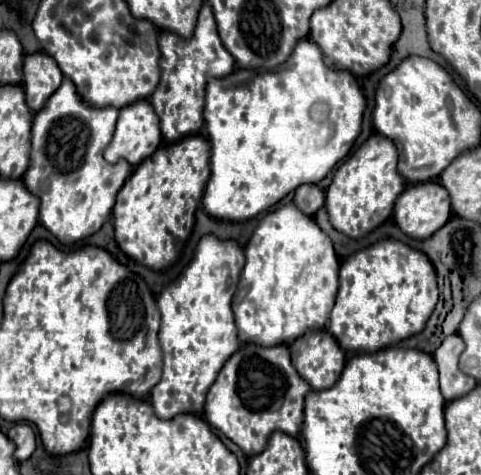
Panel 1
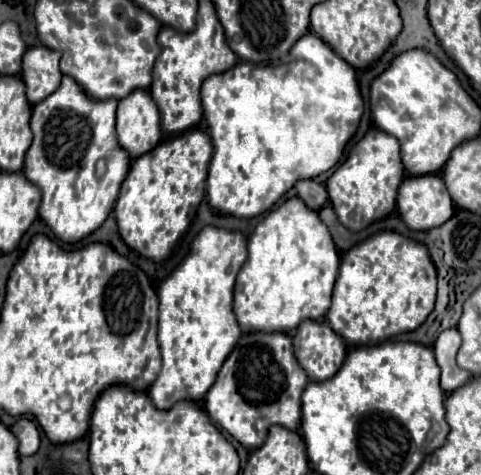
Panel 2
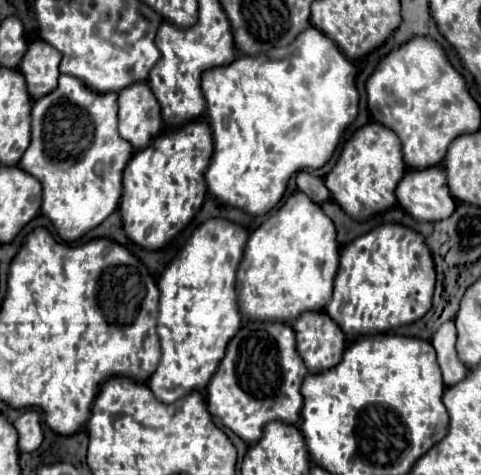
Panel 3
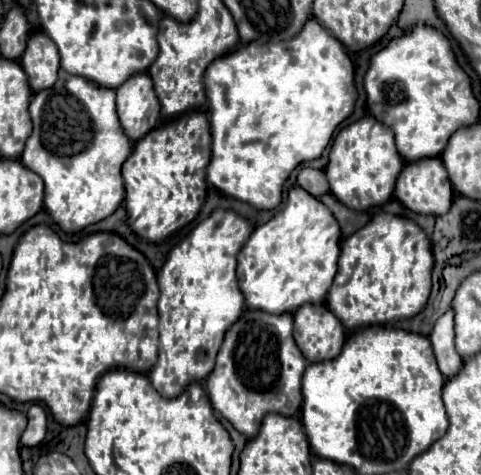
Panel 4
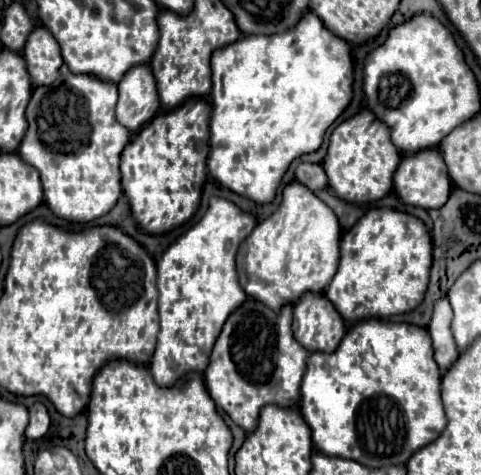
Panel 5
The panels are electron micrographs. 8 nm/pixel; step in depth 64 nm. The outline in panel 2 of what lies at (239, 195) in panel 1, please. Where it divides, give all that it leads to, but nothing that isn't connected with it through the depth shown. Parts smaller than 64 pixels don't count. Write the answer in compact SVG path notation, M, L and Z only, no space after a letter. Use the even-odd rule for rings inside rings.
M304 34L290 50L290 60L260 66L242 62L222 74L212 74L202 84L202 106L212 136L214 154L208 170L208 202L224 214L252 218L268 212L298 178L314 178L330 170L346 142L358 128L362 96L356 84L356 70L336 56L320 36Z

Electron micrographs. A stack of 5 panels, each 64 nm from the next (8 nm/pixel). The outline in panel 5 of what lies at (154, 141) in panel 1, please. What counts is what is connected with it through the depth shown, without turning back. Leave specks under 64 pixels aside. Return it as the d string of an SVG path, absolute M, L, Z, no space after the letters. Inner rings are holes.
M148 64L132 66L118 82L118 92L116 118L128 130L140 130L160 112L160 96Z

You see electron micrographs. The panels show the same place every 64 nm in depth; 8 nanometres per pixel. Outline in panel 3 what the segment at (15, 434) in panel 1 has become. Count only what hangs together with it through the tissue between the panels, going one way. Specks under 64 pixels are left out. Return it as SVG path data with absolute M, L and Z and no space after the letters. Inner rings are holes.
M28 410L24 412L16 422L14 422L16 430L18 430L18 448L22 452L32 452L40 446L44 432L42 432L42 420L40 414L36 410Z

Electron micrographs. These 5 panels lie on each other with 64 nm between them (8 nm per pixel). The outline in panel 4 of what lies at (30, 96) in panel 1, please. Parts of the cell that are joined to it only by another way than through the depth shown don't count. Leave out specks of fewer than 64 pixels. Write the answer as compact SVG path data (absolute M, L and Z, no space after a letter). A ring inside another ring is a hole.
M36 32L28 38L28 46L20 58L20 64L28 74L30 88L34 92L52 88L52 84L58 80L60 54L56 52L56 44L52 44L44 32Z

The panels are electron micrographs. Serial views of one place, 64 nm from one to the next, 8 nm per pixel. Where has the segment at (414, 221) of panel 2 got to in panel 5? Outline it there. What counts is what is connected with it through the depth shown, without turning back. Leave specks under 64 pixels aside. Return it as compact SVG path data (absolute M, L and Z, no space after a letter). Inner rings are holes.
M436 148L404 156L394 172L396 194L412 206L440 208L452 190L448 168Z

